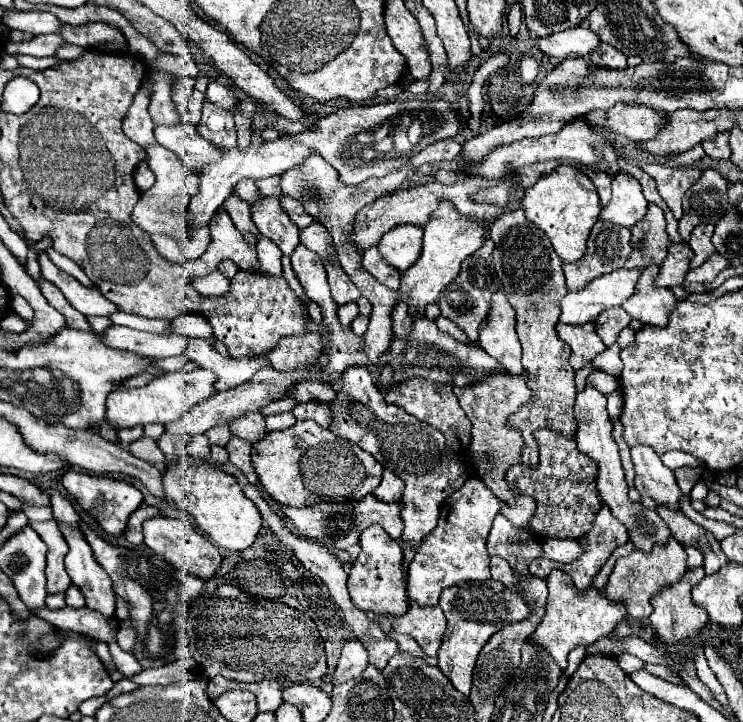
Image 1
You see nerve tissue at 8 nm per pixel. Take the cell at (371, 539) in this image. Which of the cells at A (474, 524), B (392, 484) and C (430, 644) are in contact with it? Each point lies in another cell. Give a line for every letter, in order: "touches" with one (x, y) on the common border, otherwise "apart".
A: touches (406, 589)
B: apart
C: touches (404, 612)

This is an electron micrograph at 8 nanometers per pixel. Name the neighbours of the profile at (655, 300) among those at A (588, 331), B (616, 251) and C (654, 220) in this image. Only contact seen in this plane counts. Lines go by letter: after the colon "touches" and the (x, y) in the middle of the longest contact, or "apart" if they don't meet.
A: apart
B: apart
C: touches (649, 266)

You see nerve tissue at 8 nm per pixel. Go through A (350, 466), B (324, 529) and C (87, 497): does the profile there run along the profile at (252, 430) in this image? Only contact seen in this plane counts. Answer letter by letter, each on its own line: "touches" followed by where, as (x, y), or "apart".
A: touches (260, 438)
B: apart
C: apart

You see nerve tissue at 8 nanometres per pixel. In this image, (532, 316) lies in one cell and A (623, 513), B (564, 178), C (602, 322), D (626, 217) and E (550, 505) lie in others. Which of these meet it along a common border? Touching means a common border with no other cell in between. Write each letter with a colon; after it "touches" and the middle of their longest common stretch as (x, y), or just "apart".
A: touches (573, 415)
B: touches (542, 232)
C: apart
D: apart
E: touches (538, 447)

